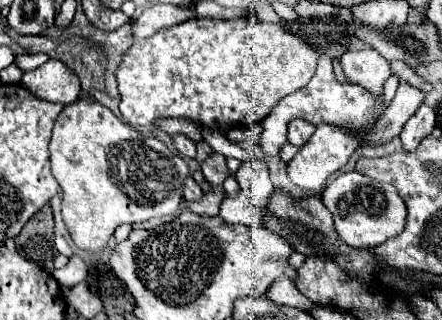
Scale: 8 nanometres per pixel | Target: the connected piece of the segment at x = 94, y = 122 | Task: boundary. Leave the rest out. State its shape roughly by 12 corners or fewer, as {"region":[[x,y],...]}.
{"region":[[90,95],[54,125],[80,249],[178,213],[186,161]]}

